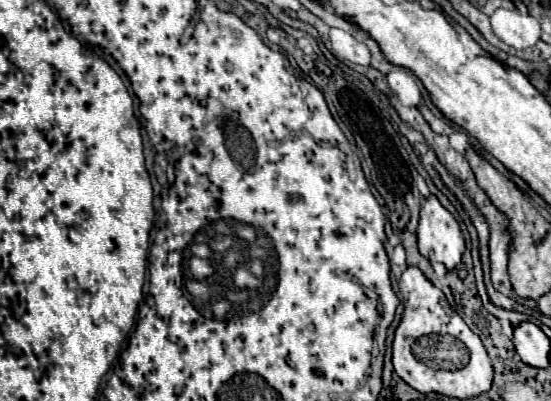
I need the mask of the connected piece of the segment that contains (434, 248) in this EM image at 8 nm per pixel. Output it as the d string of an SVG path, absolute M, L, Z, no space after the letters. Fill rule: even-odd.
M435 195L421 203L417 237L421 255L431 263L443 263L447 271L453 271L461 263L465 241L459 223Z

